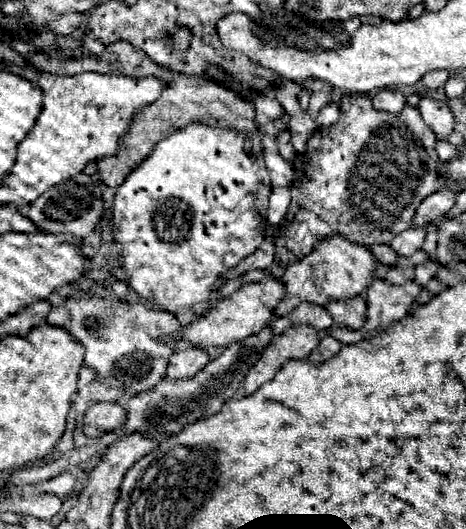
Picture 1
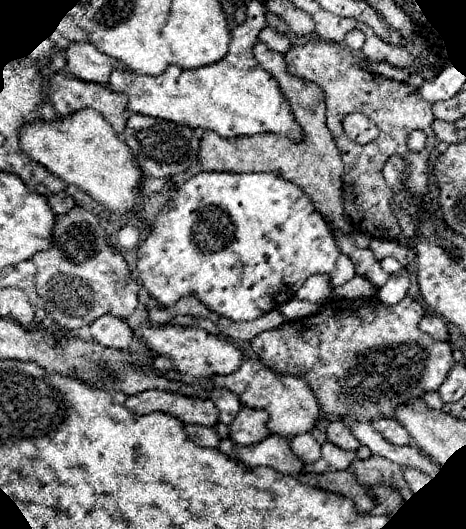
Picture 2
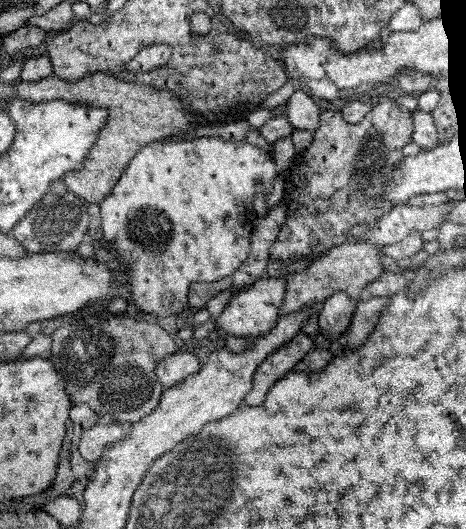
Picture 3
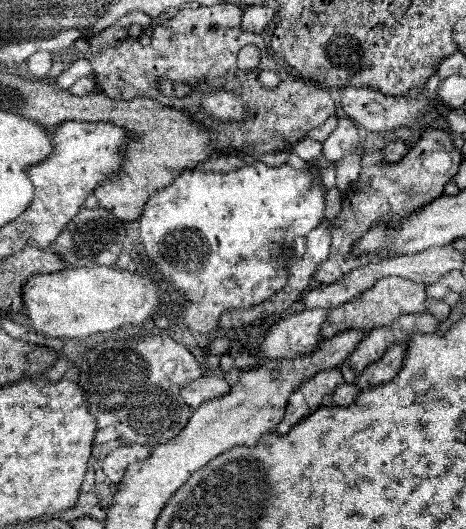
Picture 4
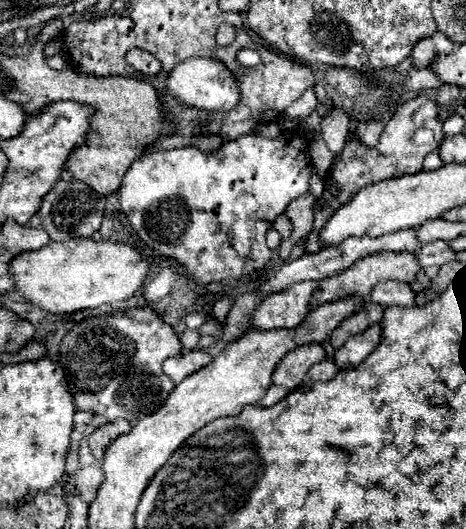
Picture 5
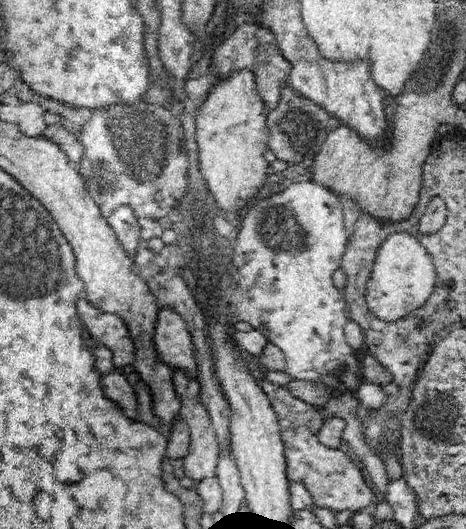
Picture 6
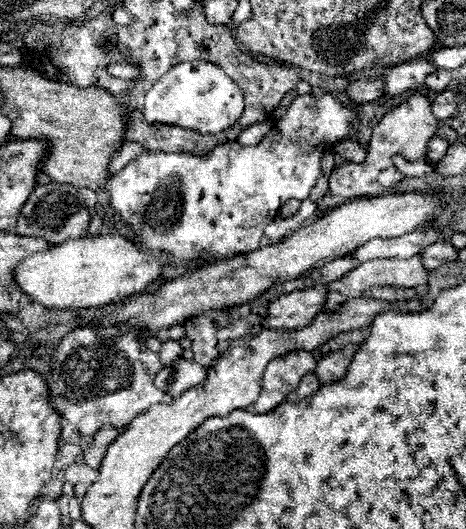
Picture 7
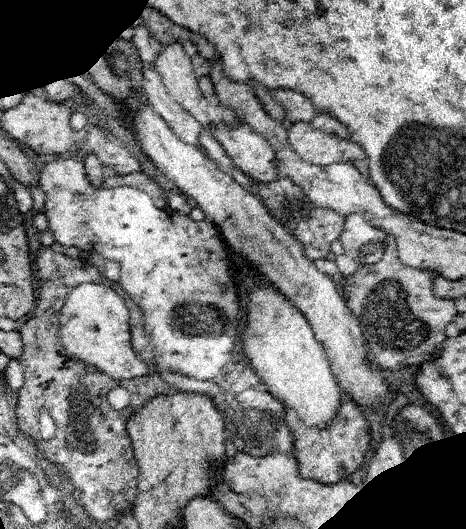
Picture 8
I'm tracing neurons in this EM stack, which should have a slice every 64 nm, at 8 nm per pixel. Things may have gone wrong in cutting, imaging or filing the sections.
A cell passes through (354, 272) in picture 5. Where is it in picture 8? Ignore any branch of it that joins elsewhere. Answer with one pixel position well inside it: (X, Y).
(175, 67)

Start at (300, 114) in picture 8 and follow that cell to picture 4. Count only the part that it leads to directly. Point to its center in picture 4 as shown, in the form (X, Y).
(386, 370)

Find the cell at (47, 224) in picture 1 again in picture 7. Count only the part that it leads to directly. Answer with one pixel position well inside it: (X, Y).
(54, 212)

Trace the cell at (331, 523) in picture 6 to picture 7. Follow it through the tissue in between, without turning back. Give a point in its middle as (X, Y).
(437, 148)

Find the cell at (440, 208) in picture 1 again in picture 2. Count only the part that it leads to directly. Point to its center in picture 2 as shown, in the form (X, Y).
(390, 429)

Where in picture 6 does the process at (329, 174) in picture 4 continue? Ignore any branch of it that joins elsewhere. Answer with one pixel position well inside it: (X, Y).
(314, 395)

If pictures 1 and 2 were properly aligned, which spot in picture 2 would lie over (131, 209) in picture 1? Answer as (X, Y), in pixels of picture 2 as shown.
(195, 198)

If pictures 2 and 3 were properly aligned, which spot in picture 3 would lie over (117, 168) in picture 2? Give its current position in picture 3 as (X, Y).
(49, 276)

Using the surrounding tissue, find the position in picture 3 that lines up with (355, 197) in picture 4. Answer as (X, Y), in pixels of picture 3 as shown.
(312, 162)

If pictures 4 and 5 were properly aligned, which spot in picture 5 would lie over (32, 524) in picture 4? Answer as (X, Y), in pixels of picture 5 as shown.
(16, 501)

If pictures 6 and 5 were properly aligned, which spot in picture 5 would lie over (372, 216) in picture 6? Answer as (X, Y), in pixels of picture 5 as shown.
(145, 122)

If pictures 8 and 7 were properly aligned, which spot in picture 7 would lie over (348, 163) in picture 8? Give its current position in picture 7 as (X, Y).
(258, 394)

